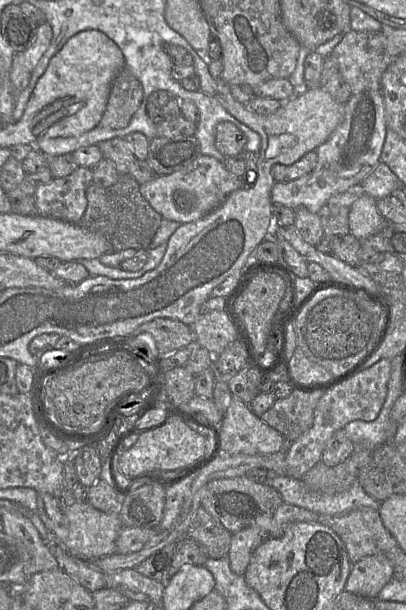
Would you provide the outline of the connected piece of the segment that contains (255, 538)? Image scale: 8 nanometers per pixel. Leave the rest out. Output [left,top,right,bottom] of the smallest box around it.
[227,527,268,575]

